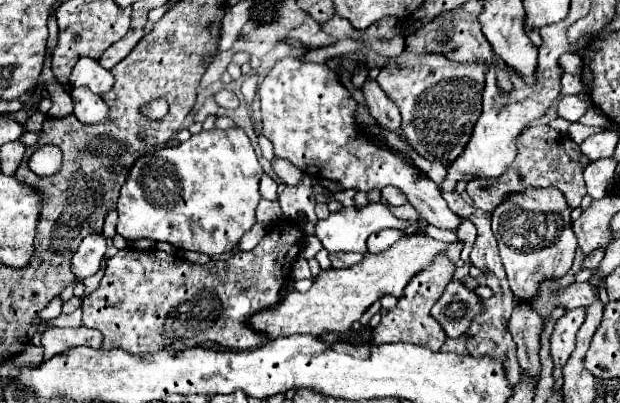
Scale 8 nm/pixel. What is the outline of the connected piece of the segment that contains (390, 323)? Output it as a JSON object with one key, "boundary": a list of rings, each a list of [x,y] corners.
{"boundary":[[[438,255],[432,263],[432,267],[420,271],[404,289],[404,295],[398,299],[398,305],[390,311],[382,309],[381,321],[373,330],[370,345],[381,345],[382,343],[412,343],[432,349],[432,351],[440,351],[442,343],[446,341],[444,329],[440,327],[440,323],[436,323],[436,319],[432,319],[430,309],[436,303],[436,299],[444,293],[444,287],[452,281],[454,275],[454,263],[448,261],[444,255]]]}

